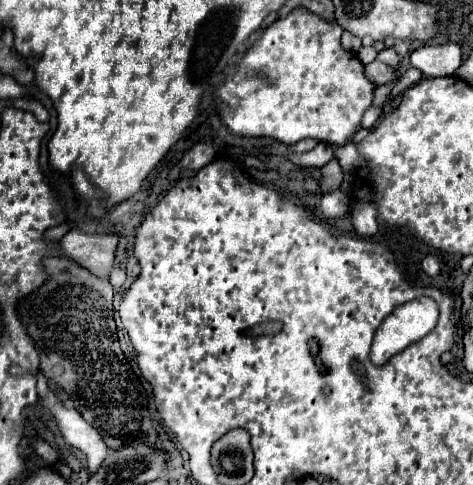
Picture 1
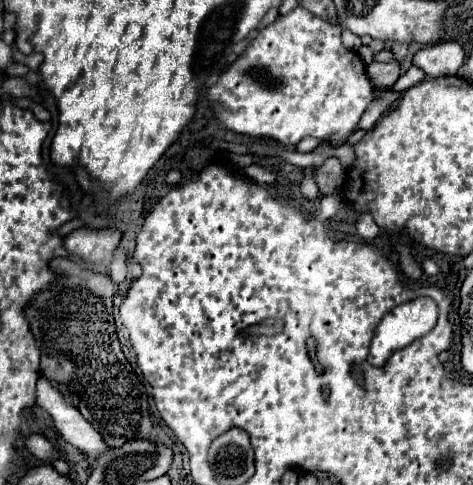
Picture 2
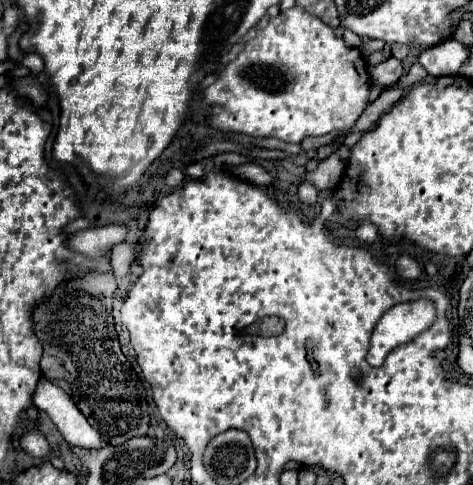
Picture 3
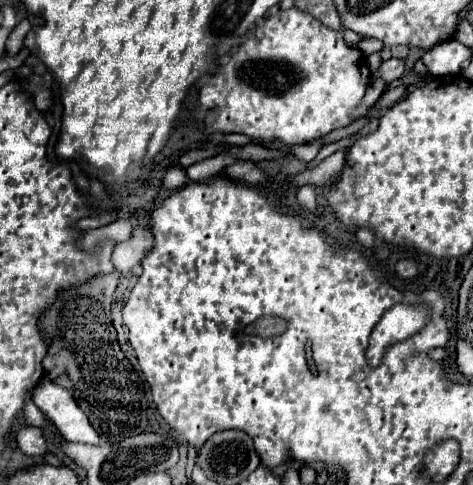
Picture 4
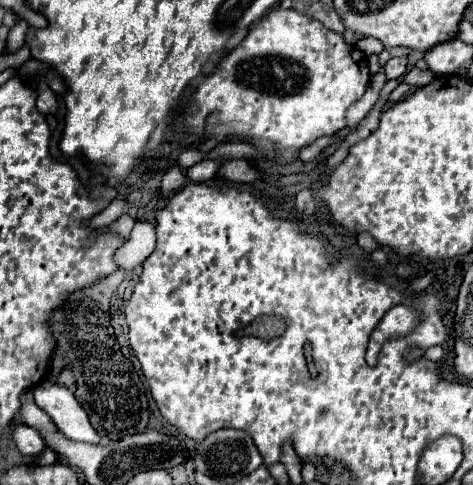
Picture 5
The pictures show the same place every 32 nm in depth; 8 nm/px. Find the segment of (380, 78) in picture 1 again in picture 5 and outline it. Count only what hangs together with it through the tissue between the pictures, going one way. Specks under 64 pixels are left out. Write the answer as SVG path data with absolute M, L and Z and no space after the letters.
M408 56L390 58L386 62L386 78L400 78L402 74L406 74L406 64L408 64Z

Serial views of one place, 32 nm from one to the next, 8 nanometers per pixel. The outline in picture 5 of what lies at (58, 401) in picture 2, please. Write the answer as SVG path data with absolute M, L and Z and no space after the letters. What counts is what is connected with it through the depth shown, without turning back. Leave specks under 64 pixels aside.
M44 380L34 388L34 400L56 422L56 426L66 438L98 444L100 438L92 428L88 414L68 388Z

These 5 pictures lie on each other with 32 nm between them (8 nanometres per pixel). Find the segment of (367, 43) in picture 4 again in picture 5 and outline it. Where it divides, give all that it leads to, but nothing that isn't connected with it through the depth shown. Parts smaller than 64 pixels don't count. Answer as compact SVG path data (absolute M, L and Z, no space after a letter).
M362 38L362 40L358 40L358 50L360 52L364 52L366 56L370 56L370 54L380 54L382 50L384 50L384 44L380 42L380 40L376 40L376 38Z

